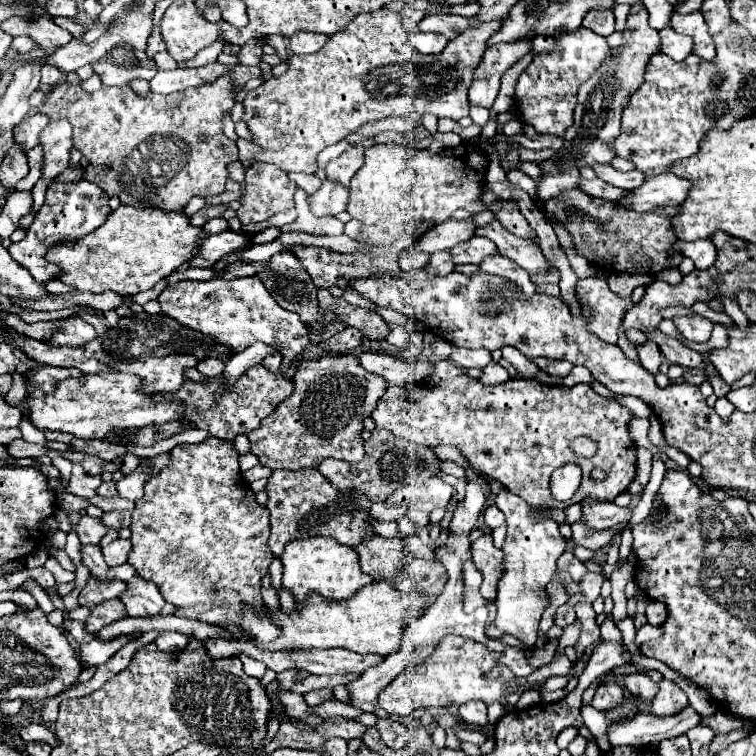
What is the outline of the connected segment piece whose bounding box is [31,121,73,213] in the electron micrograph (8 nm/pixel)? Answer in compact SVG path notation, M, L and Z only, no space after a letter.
M51 121L41 131L39 145L43 149L43 175L32 189L34 202L31 213L37 213L42 207L49 181L69 167L69 149L73 147L69 121Z

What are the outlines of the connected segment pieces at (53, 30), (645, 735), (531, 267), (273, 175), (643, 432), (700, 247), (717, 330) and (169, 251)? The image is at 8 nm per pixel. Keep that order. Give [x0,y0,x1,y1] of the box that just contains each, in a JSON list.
[[1,17,73,51],[609,705,701,745],[475,219,549,273],[237,163,297,225],[628,416,658,455],[677,239,717,269],[678,324,728,354],[47,205,203,295]]

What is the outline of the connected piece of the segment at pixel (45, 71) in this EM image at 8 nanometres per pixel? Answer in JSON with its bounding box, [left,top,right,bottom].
[41,65,63,85]

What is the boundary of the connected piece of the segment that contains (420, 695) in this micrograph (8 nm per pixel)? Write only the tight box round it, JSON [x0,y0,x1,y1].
[377,635,507,717]

